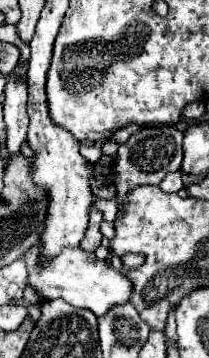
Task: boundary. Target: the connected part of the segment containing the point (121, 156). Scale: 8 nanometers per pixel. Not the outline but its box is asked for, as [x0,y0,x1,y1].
[115,125,183,219]

